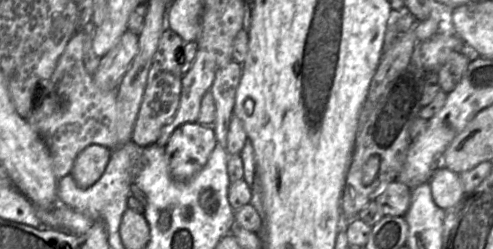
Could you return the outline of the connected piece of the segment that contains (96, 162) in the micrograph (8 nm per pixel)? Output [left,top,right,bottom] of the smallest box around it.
[71,145,112,189]

